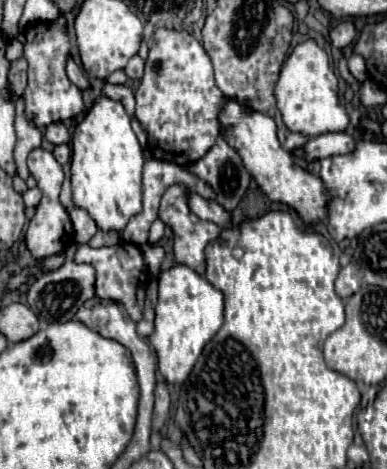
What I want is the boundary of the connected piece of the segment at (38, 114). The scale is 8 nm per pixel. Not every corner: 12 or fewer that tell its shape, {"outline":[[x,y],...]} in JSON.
{"outline":[[66,20],[28,24],[24,114],[38,128],[84,108],[64,70]]}

